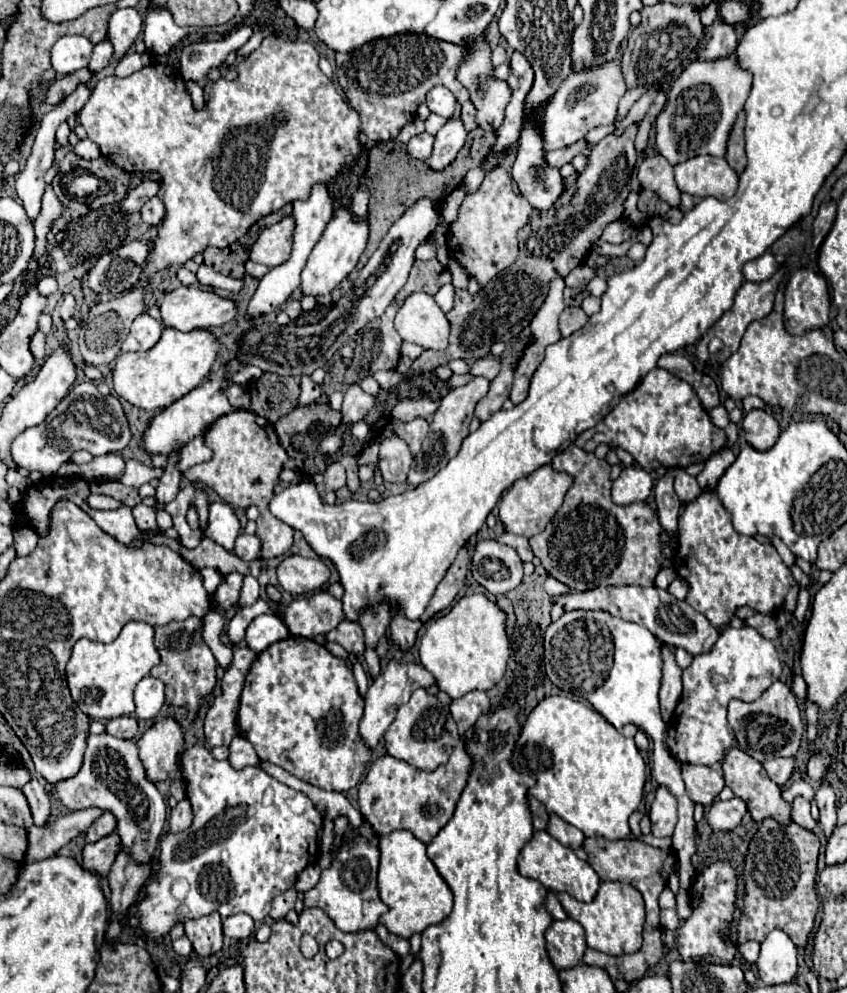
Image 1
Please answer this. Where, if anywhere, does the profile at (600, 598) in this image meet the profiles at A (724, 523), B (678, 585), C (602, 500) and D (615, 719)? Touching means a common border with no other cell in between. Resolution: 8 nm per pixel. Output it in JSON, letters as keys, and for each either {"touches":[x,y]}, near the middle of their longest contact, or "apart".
{"A":{"touches":[702,614]},"B":{"touches":[674,595]},"C":{"touches":[610,585]},"D":{"touches":[620,618]}}

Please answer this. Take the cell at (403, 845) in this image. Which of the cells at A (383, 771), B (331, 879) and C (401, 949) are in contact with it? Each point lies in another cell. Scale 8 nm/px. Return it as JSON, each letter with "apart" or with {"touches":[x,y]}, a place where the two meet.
{"A":{"touches":[406,830]},"B":{"touches":[379,893]},"C":{"touches":[393,932]}}

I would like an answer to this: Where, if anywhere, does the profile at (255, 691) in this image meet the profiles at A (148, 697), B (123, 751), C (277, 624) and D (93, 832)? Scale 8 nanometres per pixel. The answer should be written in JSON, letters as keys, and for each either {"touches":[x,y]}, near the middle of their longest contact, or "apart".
{"A":"apart","B":"apart","C":{"touches":[274,642]},"D":"apart"}

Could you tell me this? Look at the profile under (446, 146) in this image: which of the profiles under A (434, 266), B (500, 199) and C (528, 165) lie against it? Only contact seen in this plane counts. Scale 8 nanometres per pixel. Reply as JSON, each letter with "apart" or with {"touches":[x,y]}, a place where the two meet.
{"A":"apart","B":"apart","C":"apart"}

